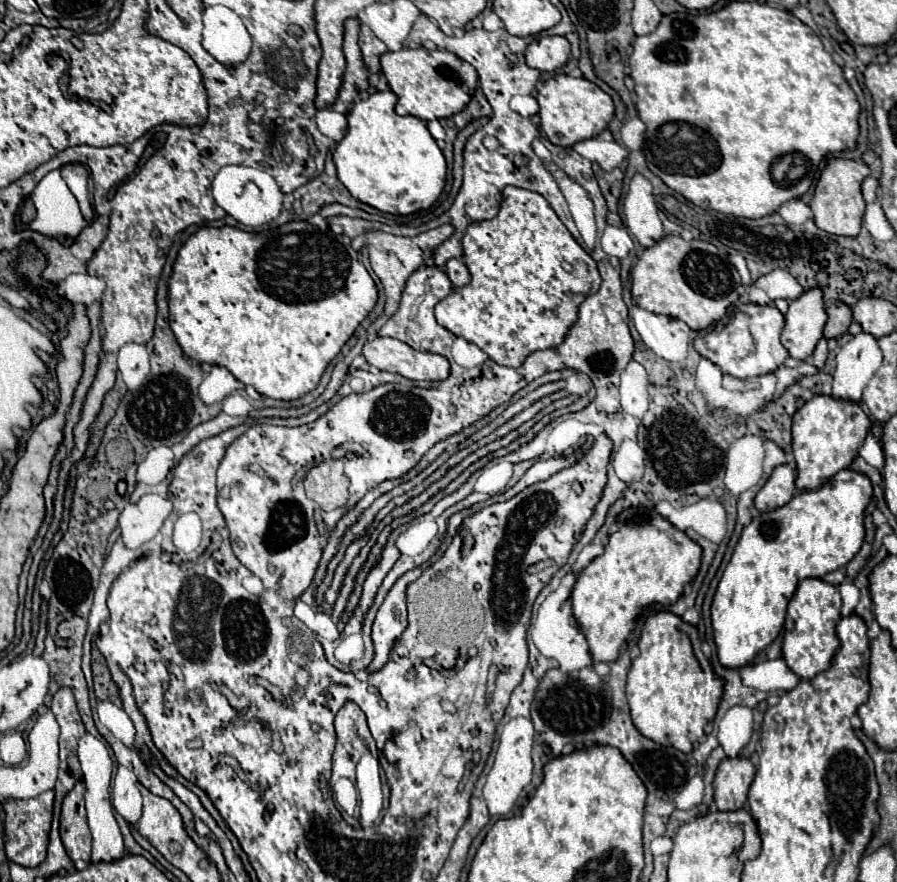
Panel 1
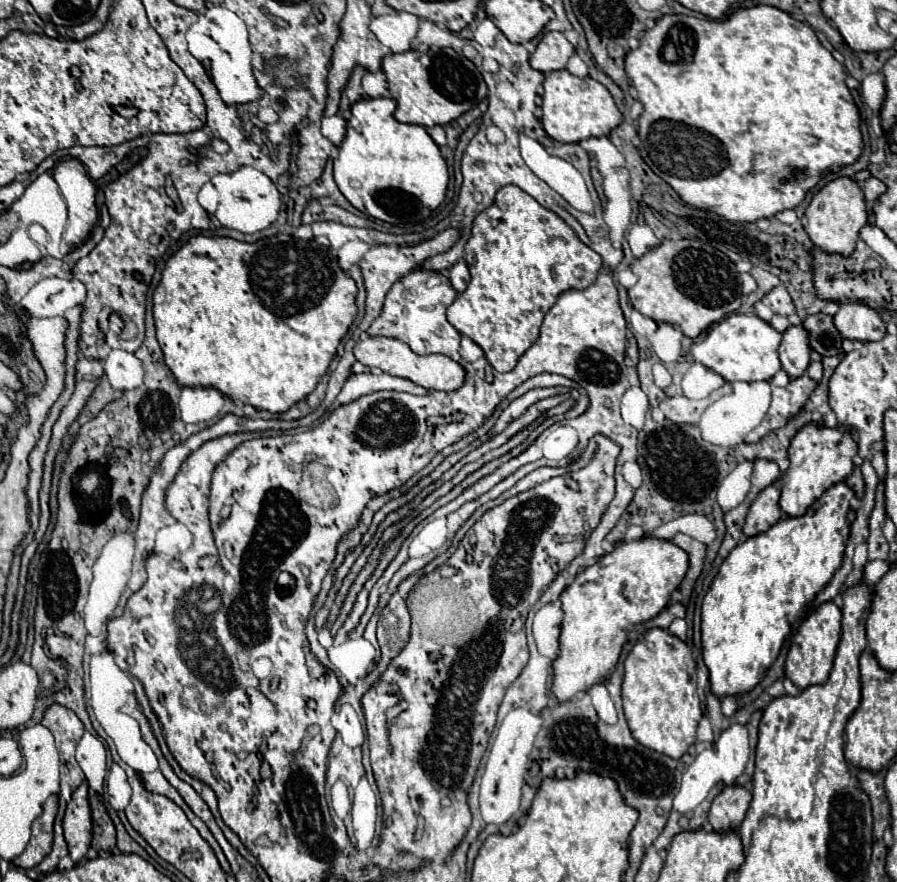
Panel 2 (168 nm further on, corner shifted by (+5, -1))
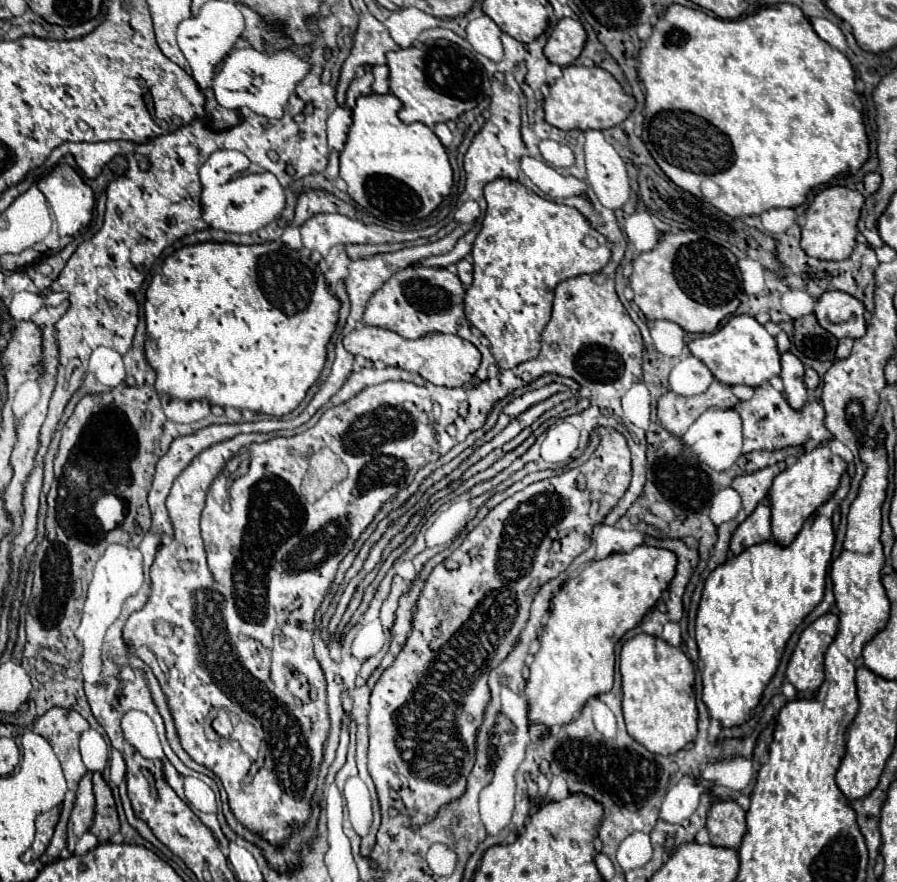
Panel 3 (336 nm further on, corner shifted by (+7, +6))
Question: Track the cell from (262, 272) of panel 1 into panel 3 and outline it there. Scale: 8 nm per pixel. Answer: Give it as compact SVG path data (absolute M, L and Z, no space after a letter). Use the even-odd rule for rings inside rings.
M281 240L275 242L263 242L253 246L243 244L231 244L231 242L197 242L191 246L183 246L181 250L173 252L165 262L159 274L153 276L147 292L145 292L145 318L147 318L147 342L145 342L145 356L147 362L157 372L155 388L161 394L169 394L169 398L193 402L193 400L207 400L217 406L233 406L233 408L249 408L253 412L263 412L271 416L283 416L289 414L299 406L299 402L305 398L307 390L315 384L319 378L325 358L327 358L327 344L331 340L331 334L339 322L339 298L331 292L329 284L325 282L325 276L311 258L303 262L303 248L293 250L285 246Z

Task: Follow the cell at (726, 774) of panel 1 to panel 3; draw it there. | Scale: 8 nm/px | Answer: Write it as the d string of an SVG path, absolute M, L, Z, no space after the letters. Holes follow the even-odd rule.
M717 800L707 812L707 830L713 846L739 848L745 834L745 810L735 800Z

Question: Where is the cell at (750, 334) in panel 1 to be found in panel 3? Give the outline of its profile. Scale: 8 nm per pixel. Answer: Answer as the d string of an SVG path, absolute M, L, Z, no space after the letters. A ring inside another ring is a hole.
M747 314L731 316L719 330L691 340L689 350L695 358L703 360L703 364L707 364L713 376L723 384L759 386L771 376L779 374L779 350L775 338L765 330L763 324Z

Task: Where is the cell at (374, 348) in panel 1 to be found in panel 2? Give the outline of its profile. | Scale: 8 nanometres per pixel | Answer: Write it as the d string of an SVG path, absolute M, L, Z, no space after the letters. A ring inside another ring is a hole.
M363 337L355 347L353 355L357 361L361 361L367 367L379 367L385 373L397 375L397 377L407 377L413 383L425 387L425 389L439 389L439 391L455 391L465 383L465 367L451 359L449 355L417 355L409 349L407 343L391 337Z

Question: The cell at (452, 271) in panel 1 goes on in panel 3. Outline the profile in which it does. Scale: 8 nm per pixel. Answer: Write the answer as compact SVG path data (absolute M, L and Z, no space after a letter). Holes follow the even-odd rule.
M463 258L463 260L457 262L457 276L459 276L459 280L463 282L465 288L471 284L471 280L473 280L473 266L471 266L469 260Z

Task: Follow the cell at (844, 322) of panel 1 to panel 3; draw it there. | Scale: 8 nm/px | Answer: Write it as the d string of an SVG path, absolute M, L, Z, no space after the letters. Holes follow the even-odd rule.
M807 314L795 320L795 346L809 358L829 362L835 360L837 338L827 332L813 314Z

